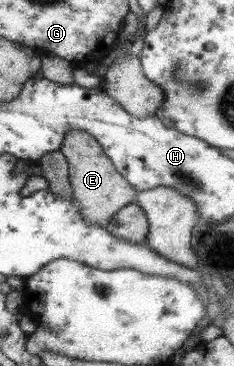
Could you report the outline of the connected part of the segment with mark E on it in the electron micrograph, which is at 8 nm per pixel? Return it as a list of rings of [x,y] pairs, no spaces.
[[[68,129],[60,146],[60,154],[66,159],[72,197],[84,221],[99,226],[106,223],[119,209],[132,202],[137,192],[115,170],[98,142],[88,136],[88,133]]]

